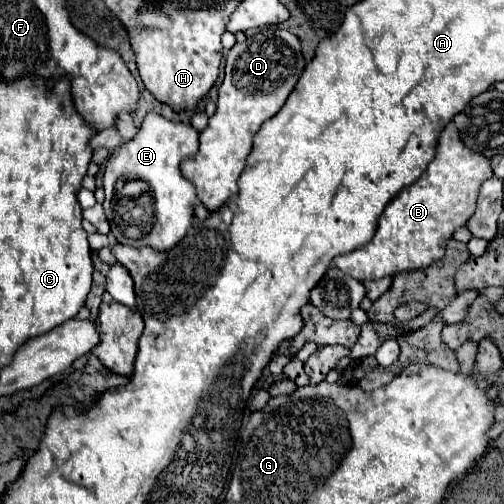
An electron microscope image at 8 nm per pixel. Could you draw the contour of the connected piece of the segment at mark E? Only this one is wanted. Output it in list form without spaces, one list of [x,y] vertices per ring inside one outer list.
[[[148,113],[136,137],[126,141],[110,155],[104,167],[104,193],[106,193],[104,211],[112,227],[110,233],[118,243],[132,245],[132,247],[150,245],[156,251],[168,251],[186,235],[186,231],[192,227],[194,205],[198,203],[198,197],[196,197],[194,185],[190,185],[182,177],[180,161],[184,157],[194,155],[196,151],[198,151],[198,131],[192,125],[166,119],[158,113]]]

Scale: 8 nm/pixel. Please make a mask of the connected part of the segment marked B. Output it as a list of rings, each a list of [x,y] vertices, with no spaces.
[[[448,123],[440,135],[434,161],[416,183],[402,189],[396,199],[386,205],[374,239],[352,253],[338,255],[334,265],[358,281],[382,279],[386,275],[394,277],[402,271],[432,265],[442,259],[446,243],[452,239],[454,231],[466,225],[466,221],[474,215],[480,185],[492,175],[490,159],[470,151],[460,141],[458,129]]]

